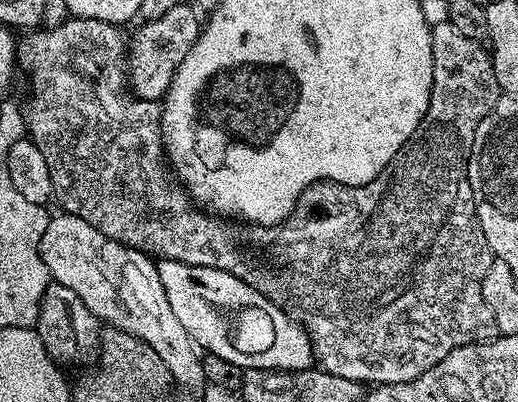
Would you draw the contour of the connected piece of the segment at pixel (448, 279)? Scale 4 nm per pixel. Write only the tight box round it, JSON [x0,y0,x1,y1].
[17,16,501,386]

